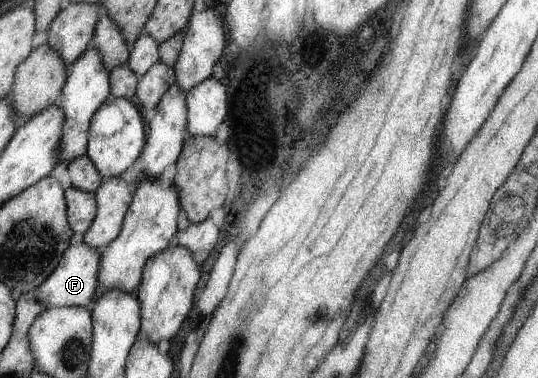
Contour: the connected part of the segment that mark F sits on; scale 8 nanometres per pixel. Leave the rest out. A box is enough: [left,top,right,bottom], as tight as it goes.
[34,238,101,309]

